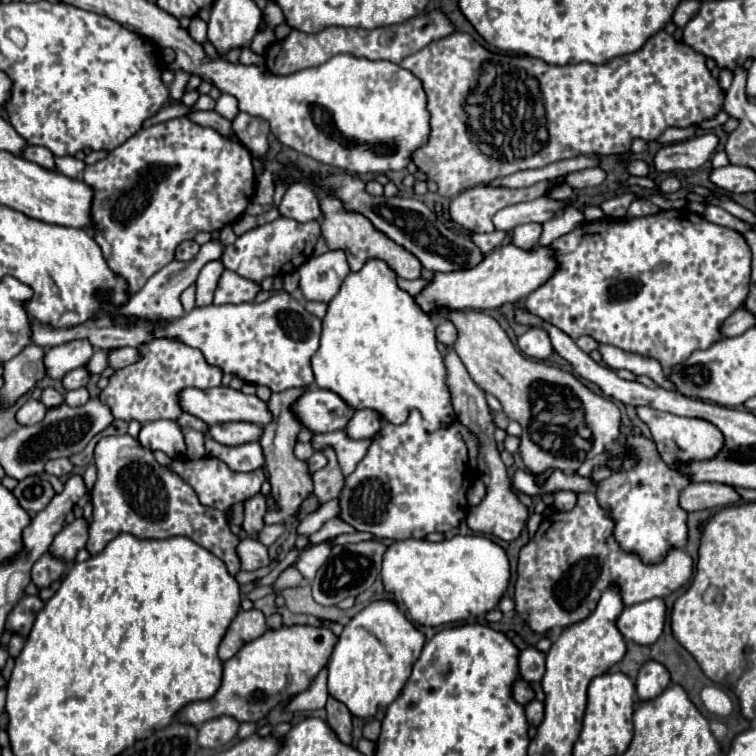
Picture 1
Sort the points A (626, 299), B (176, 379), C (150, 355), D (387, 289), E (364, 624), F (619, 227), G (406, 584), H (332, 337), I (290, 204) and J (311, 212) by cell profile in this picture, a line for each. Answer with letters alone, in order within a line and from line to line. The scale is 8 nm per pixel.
A F
B C
D H
E
G
I J

